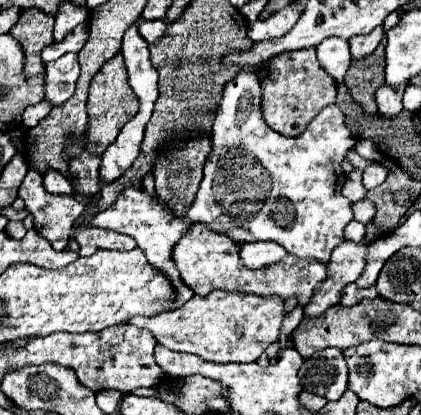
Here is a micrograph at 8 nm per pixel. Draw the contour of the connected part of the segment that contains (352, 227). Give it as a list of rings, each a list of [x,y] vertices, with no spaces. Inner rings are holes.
[[[351,221],[345,227],[345,241],[353,241],[353,243],[361,243],[365,239],[365,225],[359,221]]]

